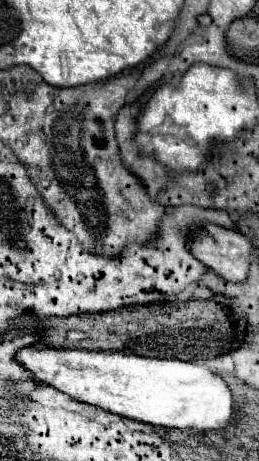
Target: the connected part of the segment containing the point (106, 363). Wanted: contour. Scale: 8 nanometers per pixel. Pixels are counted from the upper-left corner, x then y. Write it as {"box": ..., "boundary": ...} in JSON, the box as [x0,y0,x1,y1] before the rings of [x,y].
{"box":[17,347,233,429],"boundary":[[[23,347],[17,359],[45,385],[51,385],[75,401],[135,421],[177,429],[225,429],[233,417],[233,393],[225,379],[199,363],[145,359],[119,351],[77,351]]]}

